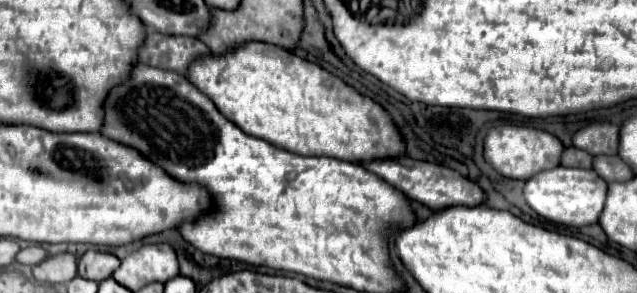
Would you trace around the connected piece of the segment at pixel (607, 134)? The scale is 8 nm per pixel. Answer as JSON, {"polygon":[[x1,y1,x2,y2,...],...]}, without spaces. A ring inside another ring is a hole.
{"polygon":[[589,123,573,135,573,145,595,155,615,155,617,153,619,127,613,123]]}

